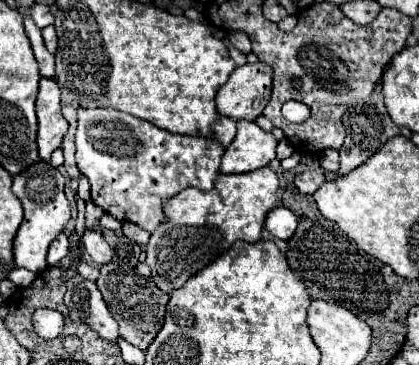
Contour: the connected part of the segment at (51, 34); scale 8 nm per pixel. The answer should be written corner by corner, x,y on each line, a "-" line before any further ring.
45,27
45,29
41,31
41,35
43,35
43,41
45,41
47,51
49,51
49,53
55,53
55,51
57,51
57,35
55,35
55,29
53,29
53,27

